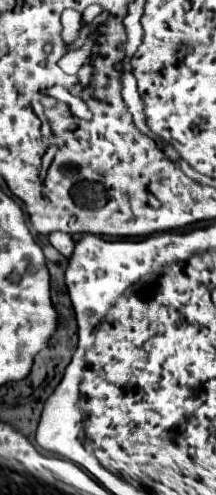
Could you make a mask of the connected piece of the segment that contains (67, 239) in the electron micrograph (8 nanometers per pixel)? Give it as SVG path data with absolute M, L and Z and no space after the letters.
M49 233L49 243L61 253L61 255L65 255L65 257L71 257L71 253L73 253L73 247L75 247L75 241L73 241L73 237L71 235L67 235L67 233Z

